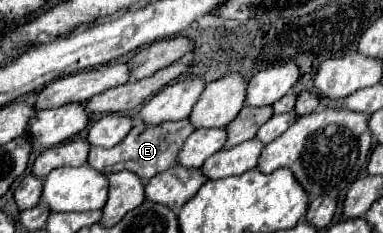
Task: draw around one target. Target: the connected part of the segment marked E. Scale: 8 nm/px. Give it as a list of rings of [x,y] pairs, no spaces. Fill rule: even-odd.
[[[181,119],[181,121],[165,121],[161,125],[145,125],[143,121],[137,121],[135,127],[131,129],[131,133],[115,147],[111,149],[103,149],[103,147],[93,147],[89,151],[89,159],[87,163],[97,169],[99,173],[117,173],[117,171],[133,171],[137,173],[141,179],[149,181],[153,175],[163,173],[171,167],[177,165],[177,157],[179,157],[179,149],[183,147],[183,143],[187,141],[187,137],[195,131],[195,125],[189,119]]]

